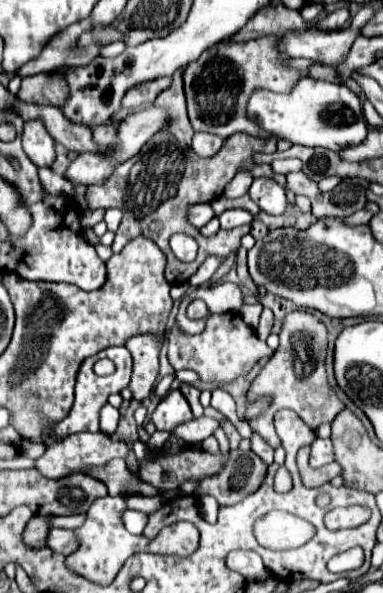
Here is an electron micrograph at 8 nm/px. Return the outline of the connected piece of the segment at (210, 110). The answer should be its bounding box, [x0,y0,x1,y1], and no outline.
[184,37,304,137]

